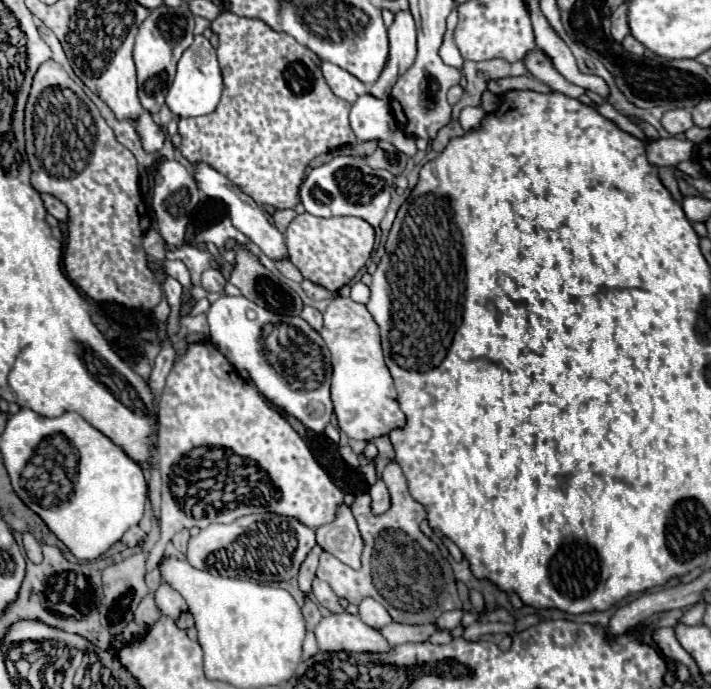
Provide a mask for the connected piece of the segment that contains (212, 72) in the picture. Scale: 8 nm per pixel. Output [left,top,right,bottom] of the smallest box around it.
[166,35,222,117]

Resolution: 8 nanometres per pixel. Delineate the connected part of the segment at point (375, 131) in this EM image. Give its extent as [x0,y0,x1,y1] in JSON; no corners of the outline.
[350,95,416,157]

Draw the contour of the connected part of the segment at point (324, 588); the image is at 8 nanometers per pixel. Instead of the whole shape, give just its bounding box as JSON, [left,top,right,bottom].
[312,579,344,613]

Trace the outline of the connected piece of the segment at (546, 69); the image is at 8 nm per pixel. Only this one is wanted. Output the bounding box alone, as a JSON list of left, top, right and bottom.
[524,47,584,97]

